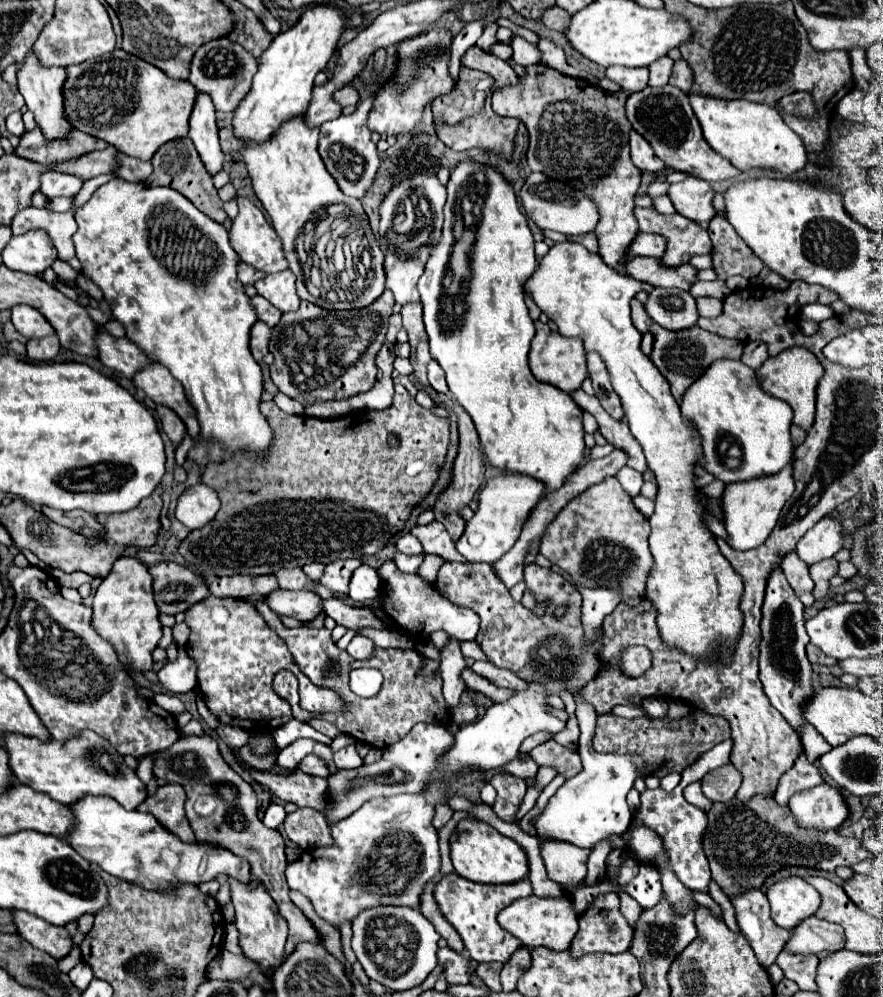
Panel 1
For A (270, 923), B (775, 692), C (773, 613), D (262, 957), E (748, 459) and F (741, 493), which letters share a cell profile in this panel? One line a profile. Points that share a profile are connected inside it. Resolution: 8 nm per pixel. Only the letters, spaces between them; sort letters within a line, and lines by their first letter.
A D
B C
E
F

